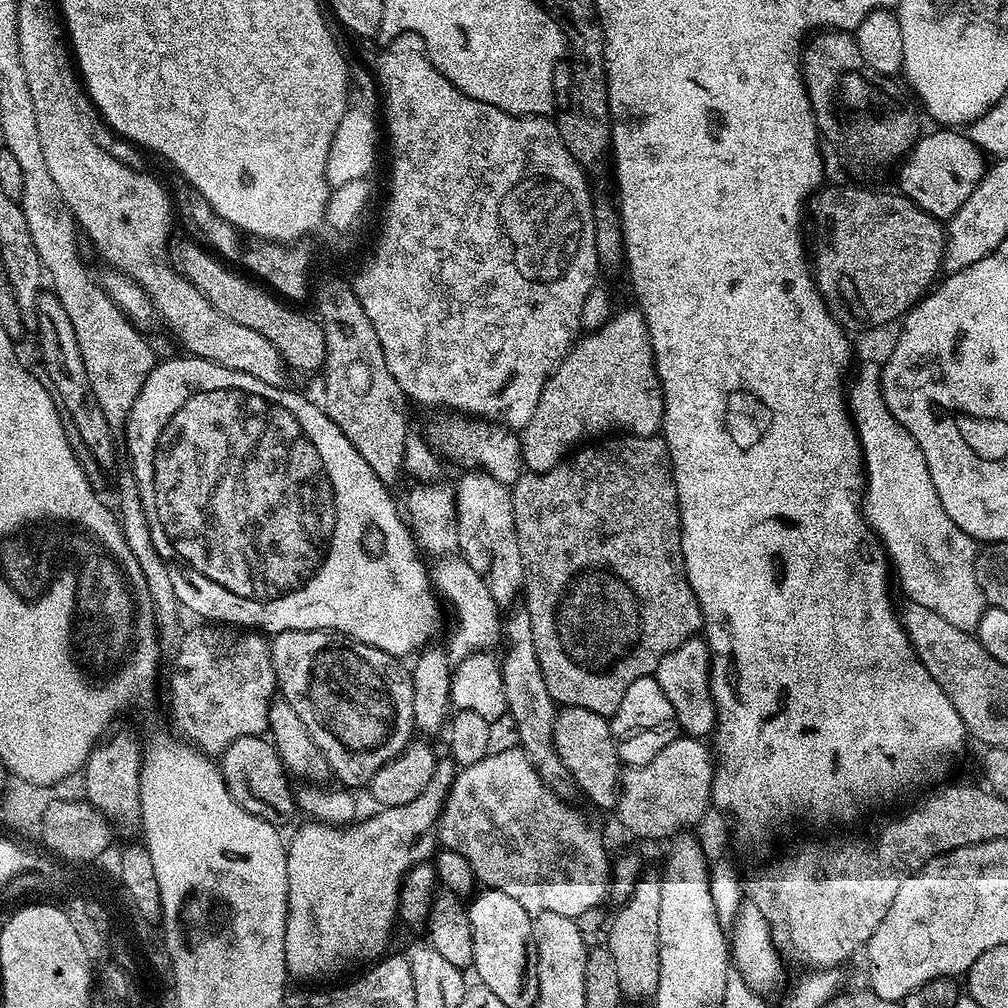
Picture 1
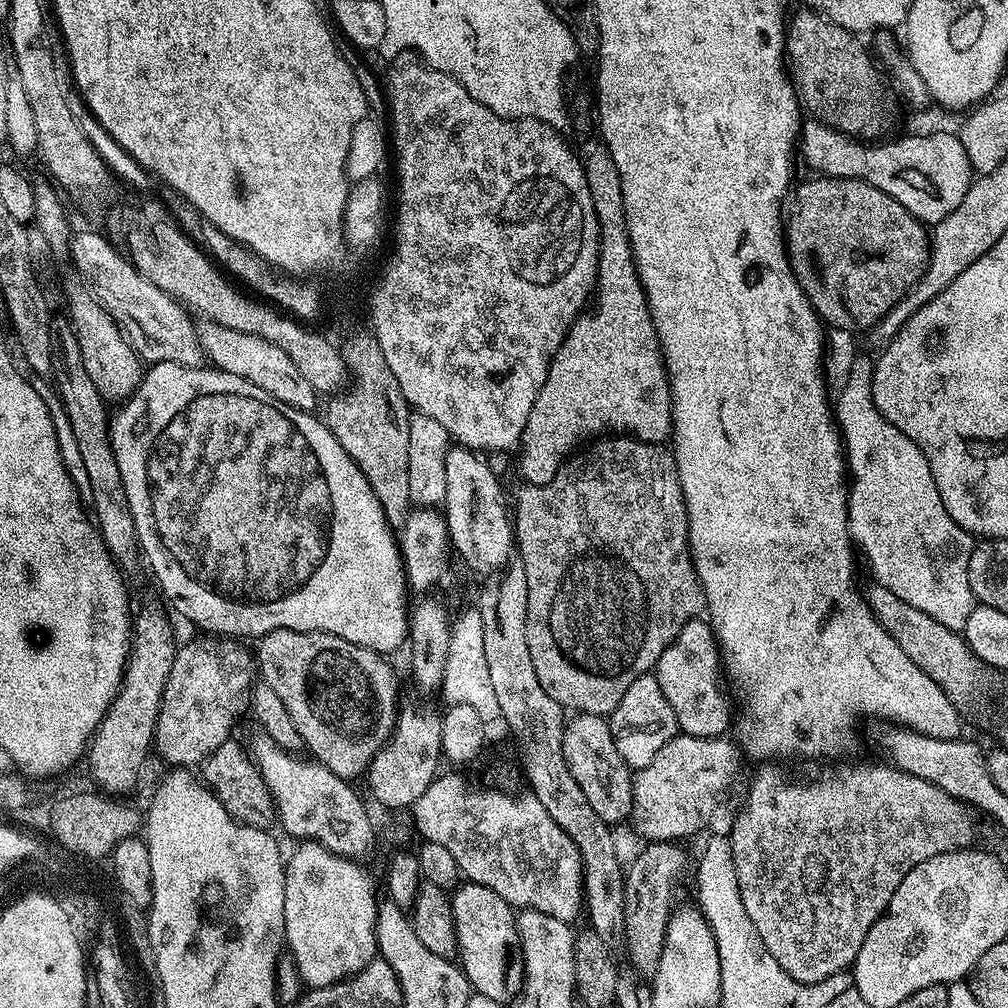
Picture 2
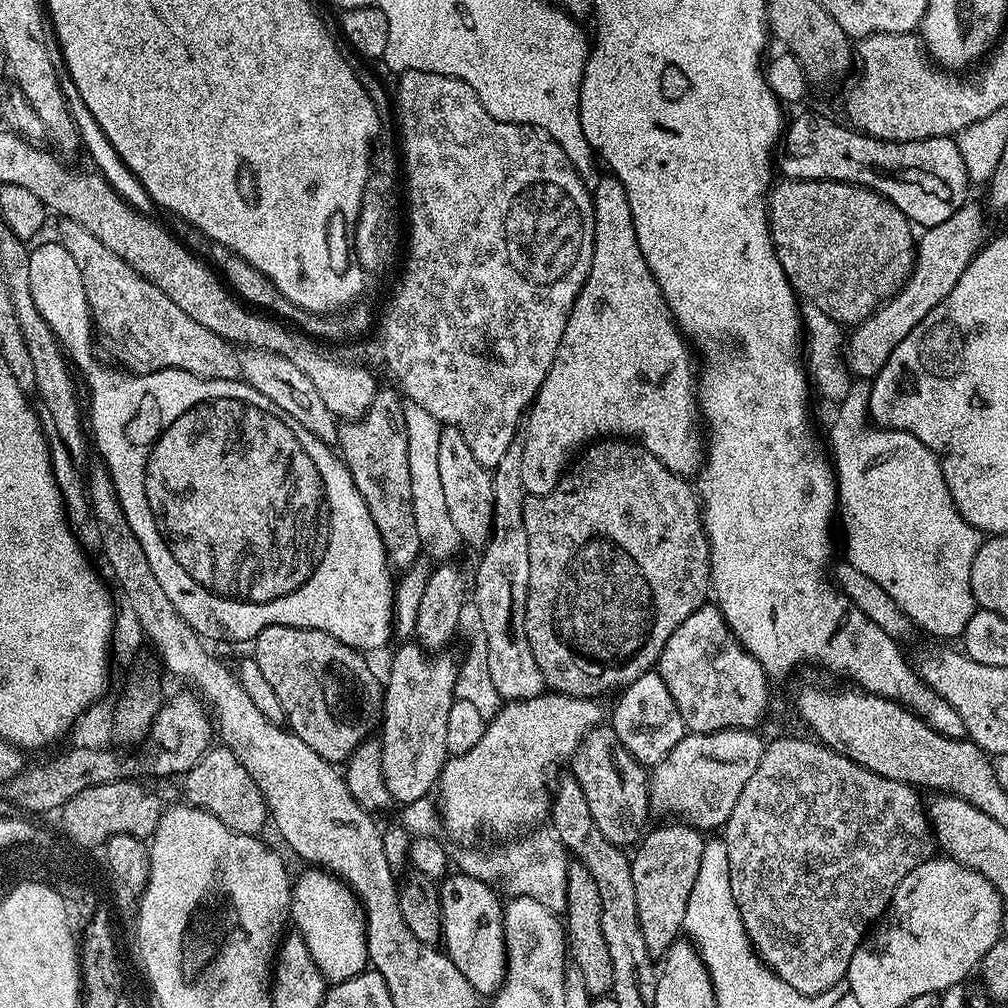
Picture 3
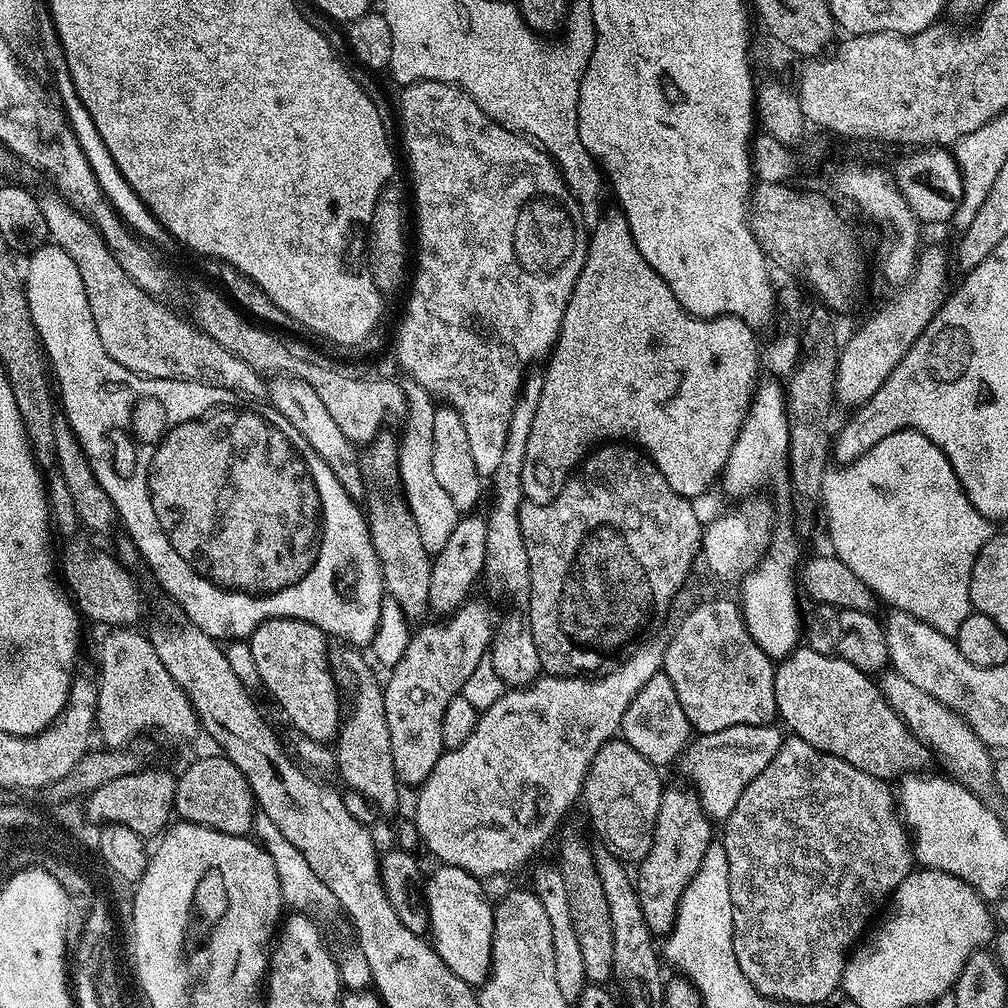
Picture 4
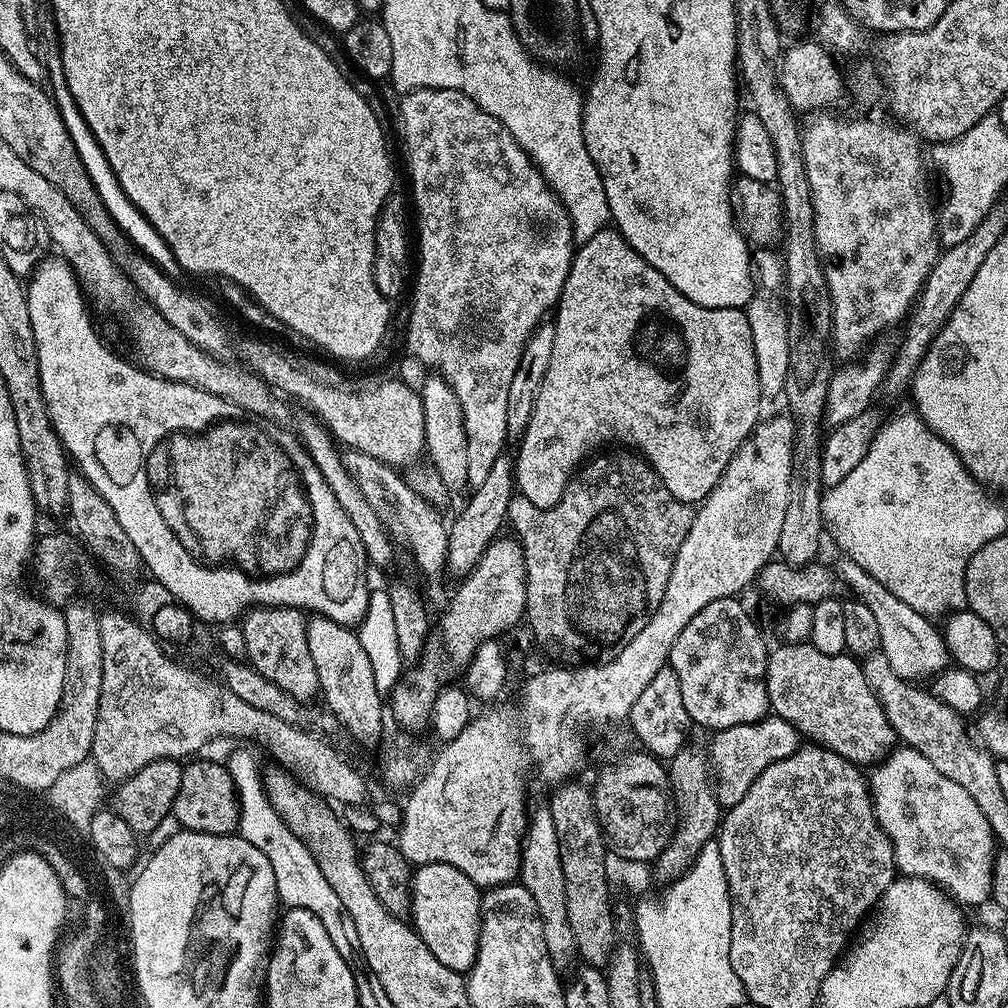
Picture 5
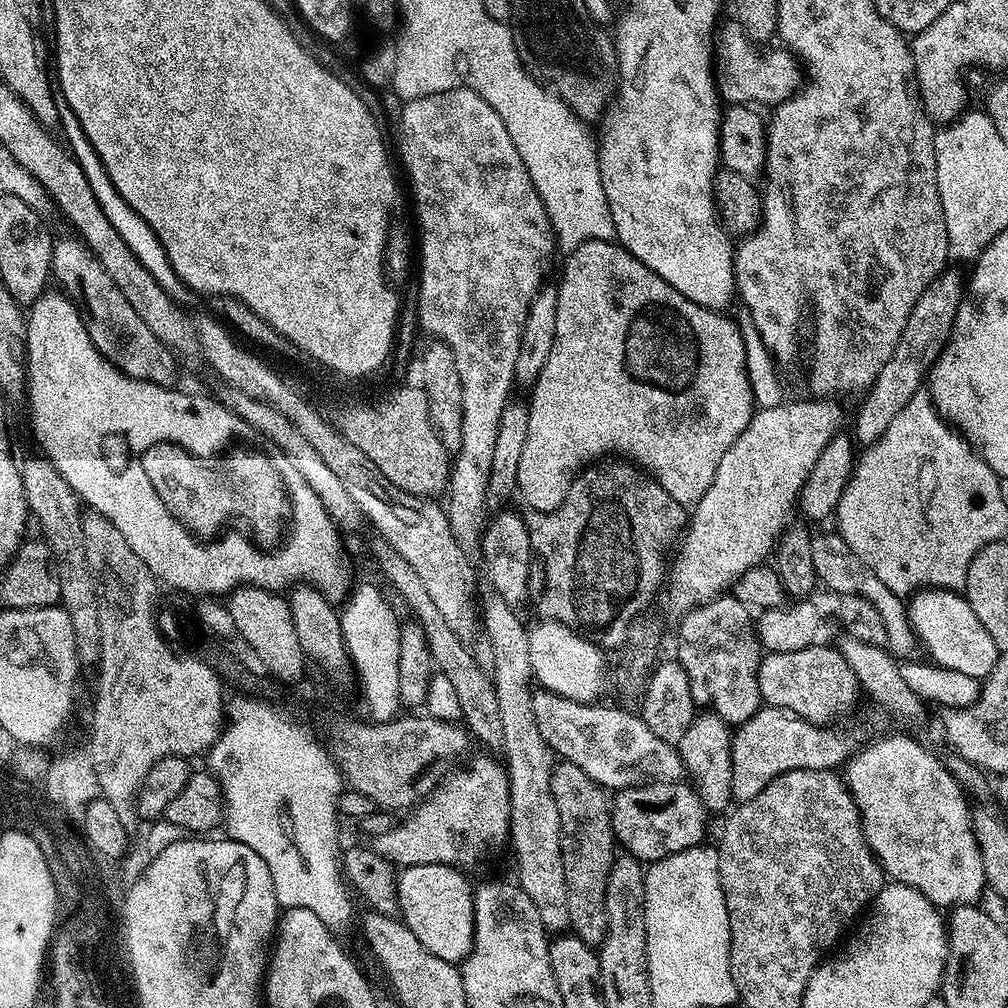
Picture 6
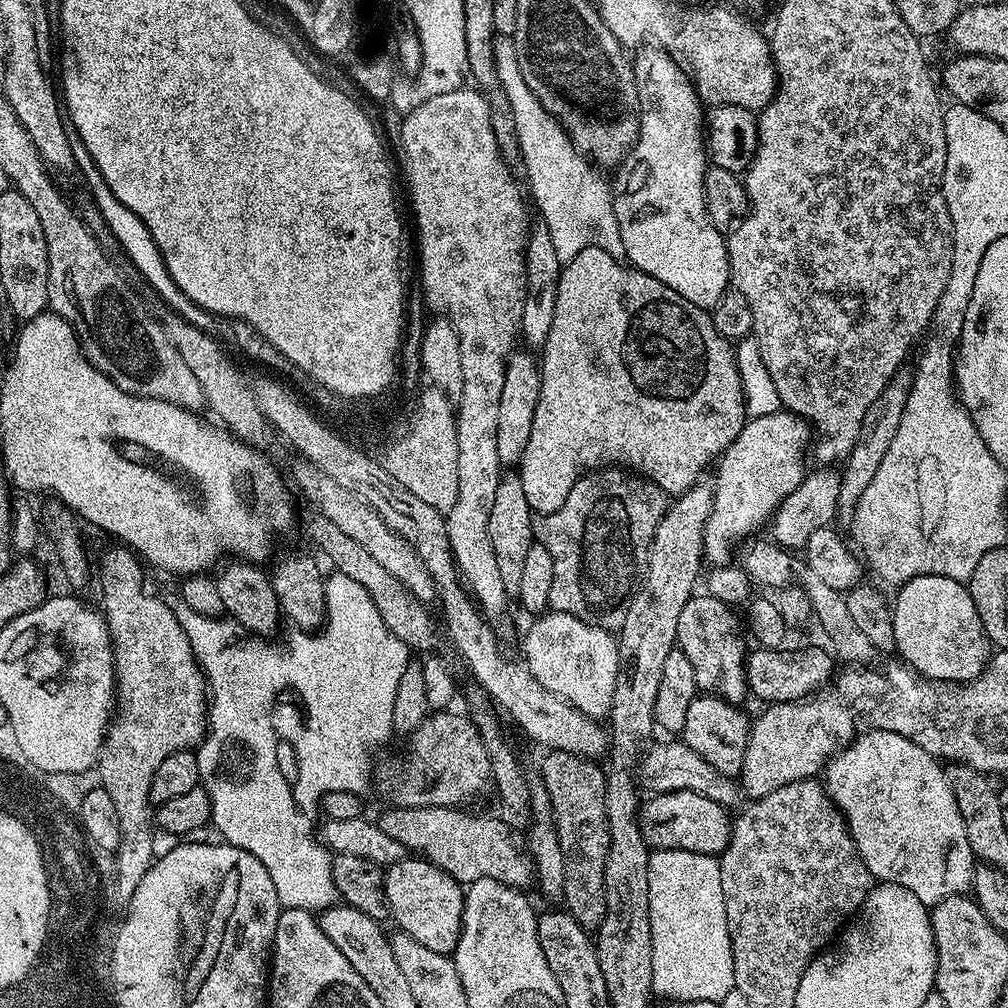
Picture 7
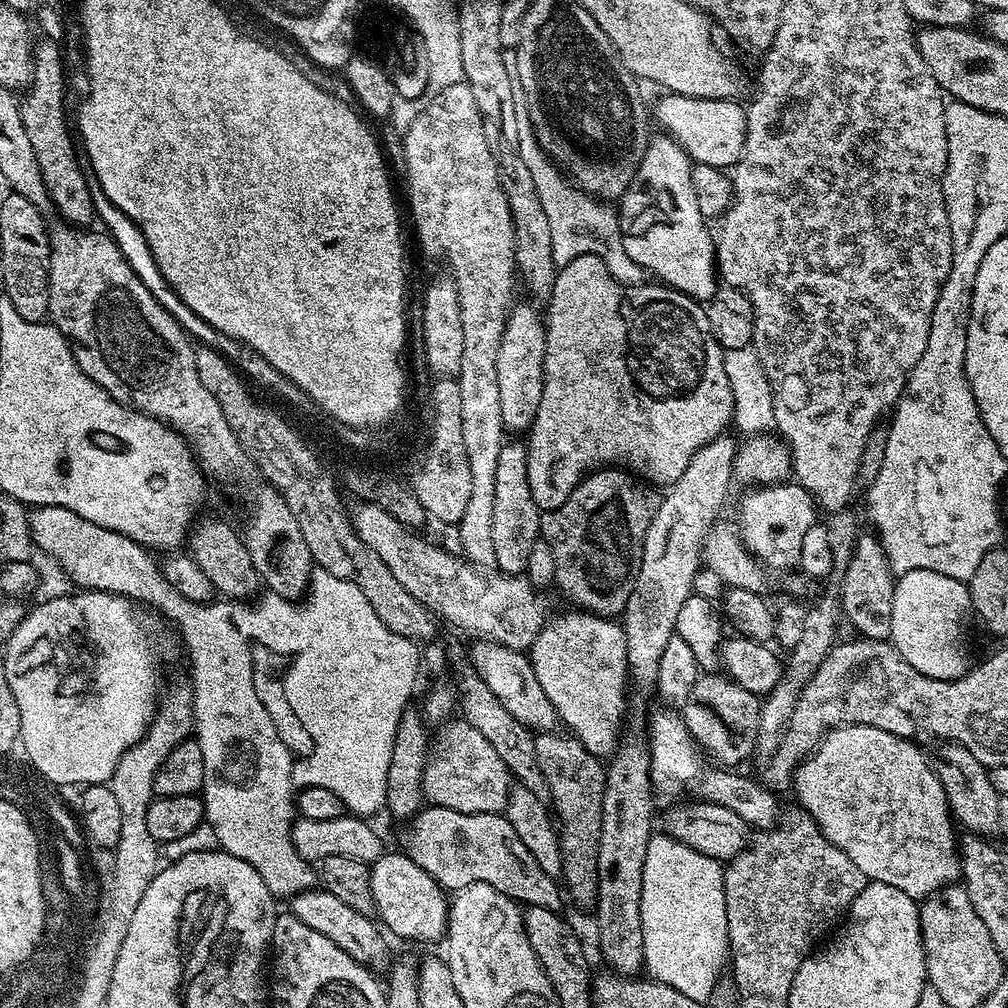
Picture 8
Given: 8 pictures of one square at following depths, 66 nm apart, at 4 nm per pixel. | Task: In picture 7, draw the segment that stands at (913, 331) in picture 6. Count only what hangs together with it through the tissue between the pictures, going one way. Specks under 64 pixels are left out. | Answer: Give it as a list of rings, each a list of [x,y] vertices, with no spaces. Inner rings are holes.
[[[908,370],[896,372],[894,378],[890,378],[886,390],[882,390],[882,394],[878,394],[878,398],[874,398],[873,404],[866,410],[854,449],[851,450],[851,454],[845,460],[841,471],[835,518],[835,523],[839,529],[851,529],[858,499],[861,498],[862,491],[866,490],[871,479],[874,478],[879,463],[885,458],[886,451],[894,440],[894,434],[897,433],[898,425],[902,420],[902,413],[906,410],[906,398],[912,389],[912,377],[913,373]]]

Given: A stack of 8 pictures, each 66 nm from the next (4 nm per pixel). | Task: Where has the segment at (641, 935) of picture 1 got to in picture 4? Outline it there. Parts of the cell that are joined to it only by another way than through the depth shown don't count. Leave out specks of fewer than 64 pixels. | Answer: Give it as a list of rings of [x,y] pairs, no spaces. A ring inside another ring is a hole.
[[[665,787],[661,791],[654,838],[650,842],[646,858],[638,862],[637,868],[640,869],[634,872],[638,902],[646,918],[646,926],[654,934],[671,932],[682,894],[686,886],[690,886],[694,874],[698,874],[698,866],[702,866],[706,850],[710,850],[714,843],[713,821],[708,819],[695,792],[684,788]]]

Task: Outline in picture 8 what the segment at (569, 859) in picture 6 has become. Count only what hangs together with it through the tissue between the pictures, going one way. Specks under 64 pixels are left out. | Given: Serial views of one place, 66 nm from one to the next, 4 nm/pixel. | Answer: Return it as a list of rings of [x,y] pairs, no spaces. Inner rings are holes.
[[[541,731],[536,736],[538,765],[550,786],[551,807],[559,817],[560,848],[564,852],[562,880],[566,885],[567,899],[571,903],[573,900],[580,908],[592,910],[598,900],[598,846],[602,834],[606,768],[601,757],[590,754],[580,740],[571,734],[563,736],[561,732]]]

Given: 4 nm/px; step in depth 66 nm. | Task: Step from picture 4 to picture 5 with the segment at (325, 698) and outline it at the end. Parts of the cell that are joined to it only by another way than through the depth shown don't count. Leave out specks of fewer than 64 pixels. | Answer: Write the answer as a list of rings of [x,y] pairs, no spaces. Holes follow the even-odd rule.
[[[249,608],[242,617],[242,627],[246,634],[246,660],[249,665],[256,669],[258,674],[275,686],[280,687],[288,695],[292,695],[298,701],[311,701],[312,695],[320,692],[318,674],[314,666],[314,658],[310,658],[310,646],[306,646],[306,634],[304,626],[306,616],[298,608]]]

